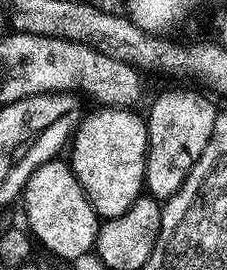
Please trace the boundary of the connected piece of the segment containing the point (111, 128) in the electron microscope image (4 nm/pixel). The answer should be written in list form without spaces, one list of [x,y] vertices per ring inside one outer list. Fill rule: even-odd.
[[[101,106],[77,126],[70,140],[72,172],[78,177],[90,205],[101,220],[122,217],[136,199],[141,198],[144,170],[148,164],[148,125],[132,109]]]

